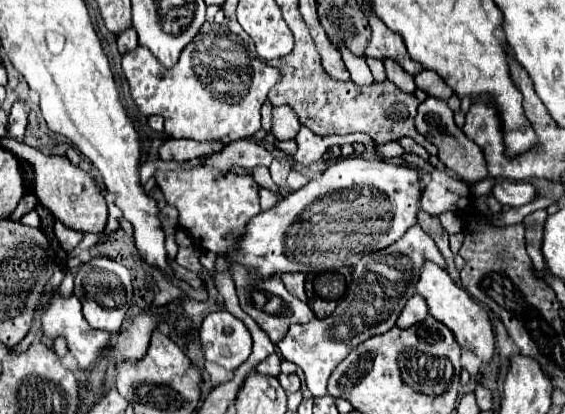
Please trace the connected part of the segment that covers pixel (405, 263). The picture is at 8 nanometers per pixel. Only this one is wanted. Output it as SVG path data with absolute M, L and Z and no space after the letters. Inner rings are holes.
M414 225L412 229L408 229L408 233L404 233L404 237L400 237L400 241L388 245L382 251L364 255L354 265L352 283L332 315L328 315L326 319L312 319L308 323L296 323L288 327L288 333L284 341L278 343L278 349L286 361L302 367L306 385L314 397L326 393L326 381L330 373L356 345L396 325L400 311L414 295L424 261L438 263L440 269L448 267L432 237L428 237L420 225Z

